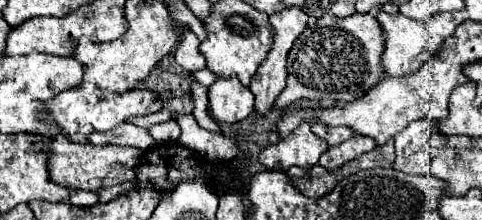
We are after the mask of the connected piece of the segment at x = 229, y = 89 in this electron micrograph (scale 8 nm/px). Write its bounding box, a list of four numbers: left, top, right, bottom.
[209,78,253,122]

